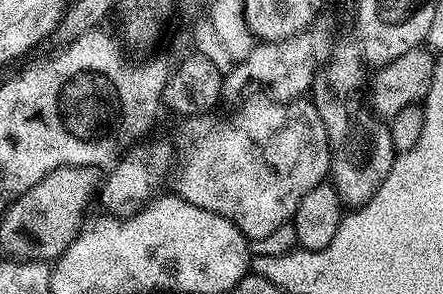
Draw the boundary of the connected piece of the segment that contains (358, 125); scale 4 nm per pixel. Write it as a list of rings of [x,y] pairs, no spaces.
[[[355,60],[336,61],[326,73],[323,71],[317,77],[312,89],[314,109],[320,114],[326,132],[330,135],[332,183],[346,206],[361,206],[369,202],[372,194],[380,190],[384,178],[388,178],[396,159],[396,149],[390,137],[389,127],[380,128],[373,124],[376,122],[364,107],[363,65]]]

